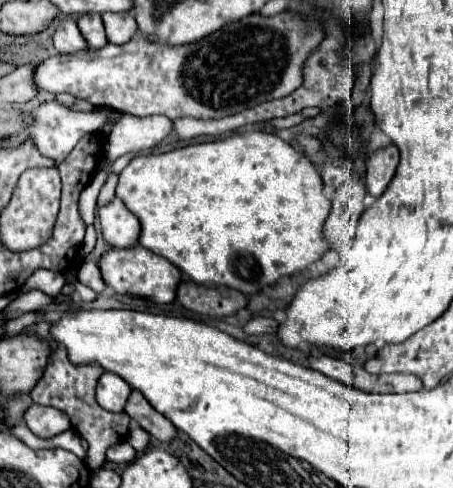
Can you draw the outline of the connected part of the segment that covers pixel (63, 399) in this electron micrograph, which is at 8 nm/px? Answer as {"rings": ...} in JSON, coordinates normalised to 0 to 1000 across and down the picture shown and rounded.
{"rings":[[[130,709],[117,721],[117,730],[113,730],[104,754],[99,754],[99,766],[91,770],[91,779],[77,787],[77,795],[64,807],[77,828],[117,832],[117,836],[143,844],[157,857],[161,881],[196,906],[188,951],[201,963],[223,959],[223,951],[232,947],[232,926],[236,926],[241,914],[249,914],[258,906],[272,906],[280,898],[285,865],[289,865],[289,857],[280,848],[249,848],[249,844],[227,840],[214,828],[214,820],[210,820],[210,791],[214,791],[214,779],[219,779],[219,770],[227,762],[232,758],[223,754],[223,746],[161,746],[148,734],[143,713]]]}

